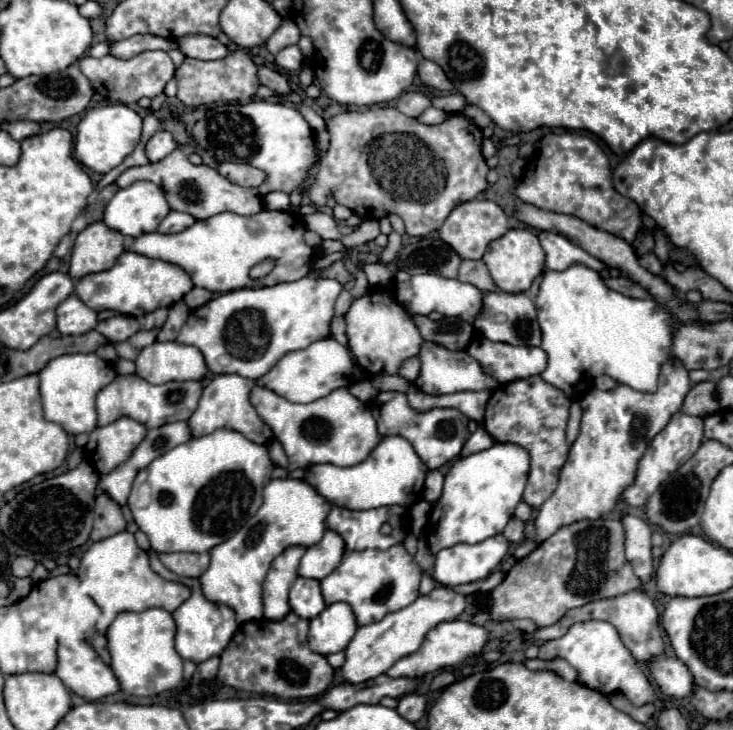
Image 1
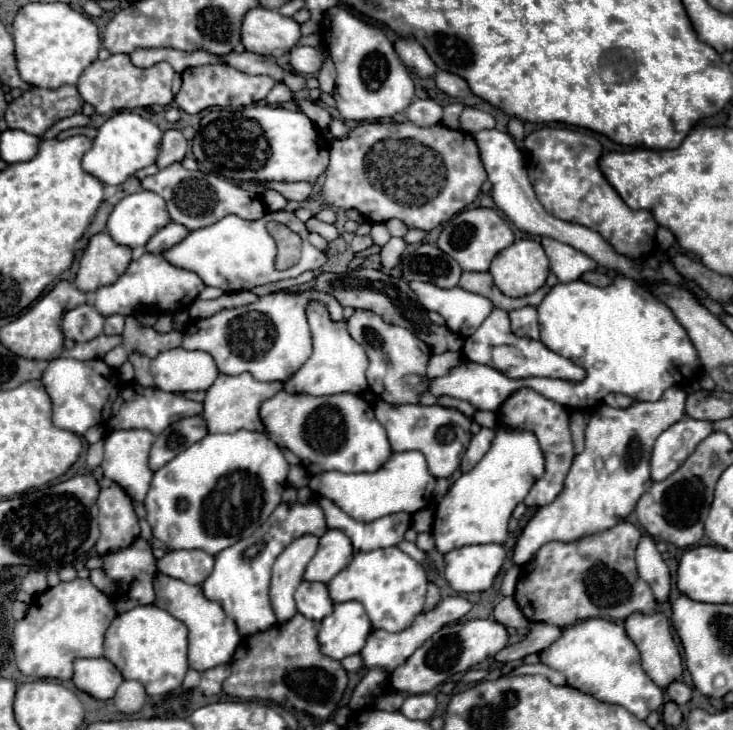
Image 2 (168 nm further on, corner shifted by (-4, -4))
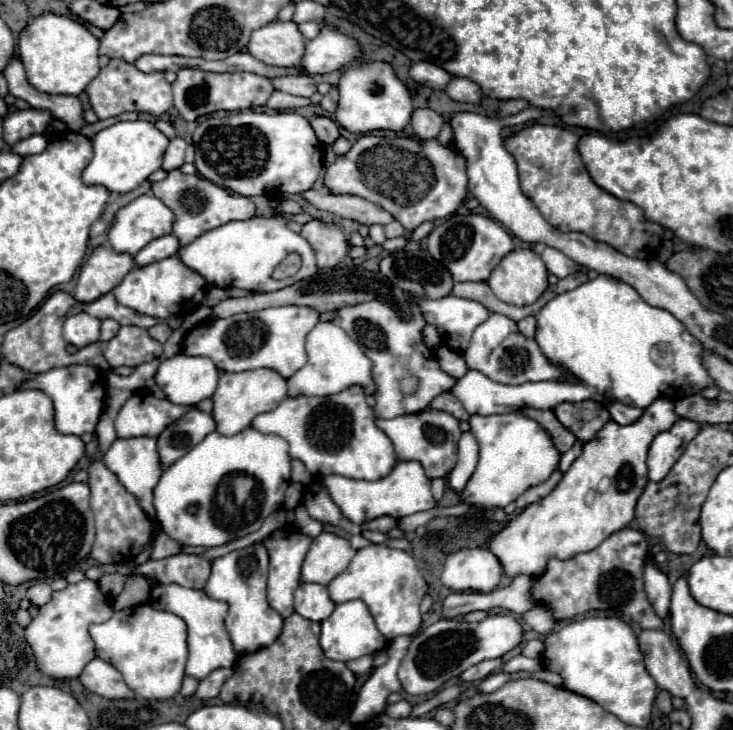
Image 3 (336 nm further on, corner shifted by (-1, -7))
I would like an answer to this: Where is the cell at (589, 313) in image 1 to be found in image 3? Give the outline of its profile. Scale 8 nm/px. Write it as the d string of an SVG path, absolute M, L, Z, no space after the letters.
M598 275L572 291L556 295L542 307L536 319L536 343L544 357L552 365L564 367L576 381L538 381L512 387L490 381L480 371L468 371L456 381L452 393L470 415L512 413L524 405L530 409L554 411L554 407L564 401L586 399L594 399L605 406L620 401L646 409L652 401L662 397L678 400L678 391L690 396L716 385L702 363L702 343L698 343L670 311L648 305L634 287L610 275Z

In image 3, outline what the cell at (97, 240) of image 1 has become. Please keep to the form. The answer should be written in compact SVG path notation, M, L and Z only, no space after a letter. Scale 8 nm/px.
M98 247L80 269L74 297L90 303L110 293L134 269L134 259L126 253L116 253L110 247Z

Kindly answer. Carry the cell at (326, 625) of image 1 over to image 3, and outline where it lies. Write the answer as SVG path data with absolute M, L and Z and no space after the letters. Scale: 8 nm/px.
M360 599L354 601L346 601L336 605L334 613L322 621L322 637L320 637L320 647L324 651L324 655L328 659L334 661L352 661L358 659L362 655L372 655L378 653L382 649L388 647L386 637L376 629L374 617L370 615L370 609L366 607L366 603L362 603Z

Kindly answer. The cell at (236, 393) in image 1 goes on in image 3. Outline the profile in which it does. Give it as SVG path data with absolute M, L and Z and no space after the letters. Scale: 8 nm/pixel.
M254 369L254 371L242 371L242 373L222 373L216 393L212 395L214 401L214 421L216 431L222 435L236 435L238 431L250 427L252 419L260 413L274 411L282 399L286 399L286 379L278 375L274 369Z

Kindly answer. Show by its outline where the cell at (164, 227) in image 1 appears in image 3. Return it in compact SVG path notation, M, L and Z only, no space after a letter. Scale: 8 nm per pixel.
M164 235L164 237L158 237L158 239L150 241L140 253L136 253L134 261L136 261L138 267L146 267L146 265L162 261L170 255L176 255L178 249L180 249L178 239L174 235Z

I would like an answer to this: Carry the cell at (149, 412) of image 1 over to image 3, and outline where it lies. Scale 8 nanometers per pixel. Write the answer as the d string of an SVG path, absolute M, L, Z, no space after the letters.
M136 393L120 409L116 417L116 435L128 437L158 437L170 423L182 417L190 407L174 405L168 399L158 399L152 393Z

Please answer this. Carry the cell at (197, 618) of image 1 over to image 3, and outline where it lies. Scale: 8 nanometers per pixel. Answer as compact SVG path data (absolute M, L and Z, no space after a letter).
M168 585L166 593L162 593L158 599L154 599L152 605L182 617L188 625L190 655L188 655L188 663L186 663L186 675L200 681L206 675L210 675L214 669L232 667L236 663L236 653L232 649L232 641L228 637L228 631L224 627L224 619L226 619L226 613L228 613L228 605L224 601L210 599L204 591L184 589L180 585Z

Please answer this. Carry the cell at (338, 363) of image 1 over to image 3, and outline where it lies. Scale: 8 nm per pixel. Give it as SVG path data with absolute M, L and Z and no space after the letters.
M332 321L318 323L306 337L306 353L308 361L302 369L298 369L288 379L288 395L336 395L346 387L360 385L366 395L372 395L376 385L372 379L372 361L364 355L364 351Z

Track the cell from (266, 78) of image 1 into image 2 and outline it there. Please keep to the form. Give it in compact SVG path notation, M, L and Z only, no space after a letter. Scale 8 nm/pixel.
M293 98L293 102L299 106L299 110L301 110L305 116L309 116L309 120L311 120L315 126L319 126L321 130L329 126L331 116L329 116L329 112L327 112L323 106L319 106L317 102L299 100L299 98Z

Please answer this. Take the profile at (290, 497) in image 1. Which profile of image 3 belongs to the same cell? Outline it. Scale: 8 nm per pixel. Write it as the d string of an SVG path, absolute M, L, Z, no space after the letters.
M250 545L238 551L230 551L228 555L212 561L212 575L204 591L212 599L220 599L230 605L226 629L230 633L236 655L254 653L262 647L268 647L282 633L284 619L266 601L266 575L268 575L268 555L262 545Z

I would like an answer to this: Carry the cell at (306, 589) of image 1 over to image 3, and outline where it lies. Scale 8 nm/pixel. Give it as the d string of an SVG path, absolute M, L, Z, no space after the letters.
M300 583L294 593L294 611L310 621L324 621L334 611L336 603L330 599L328 589L316 583Z

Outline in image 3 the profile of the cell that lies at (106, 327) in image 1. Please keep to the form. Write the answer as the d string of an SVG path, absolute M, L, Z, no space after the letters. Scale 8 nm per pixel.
M104 319L102 321L102 331L100 331L100 341L102 343L110 341L118 333L118 329L120 329L120 325L114 319Z

